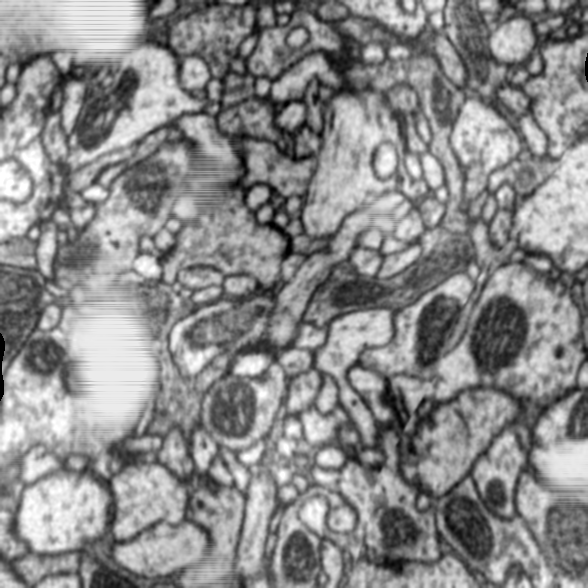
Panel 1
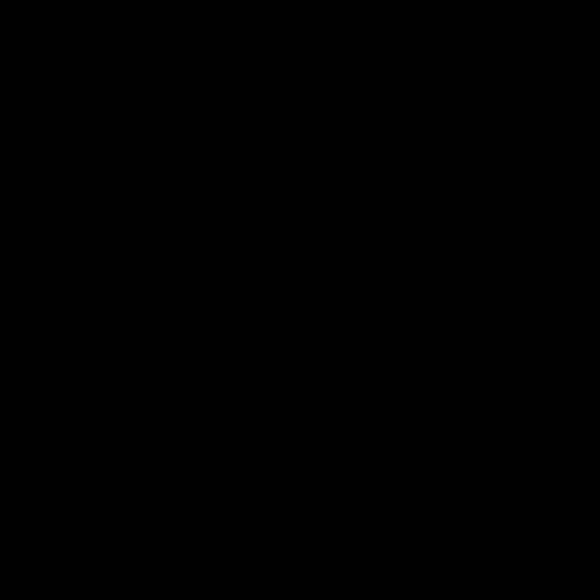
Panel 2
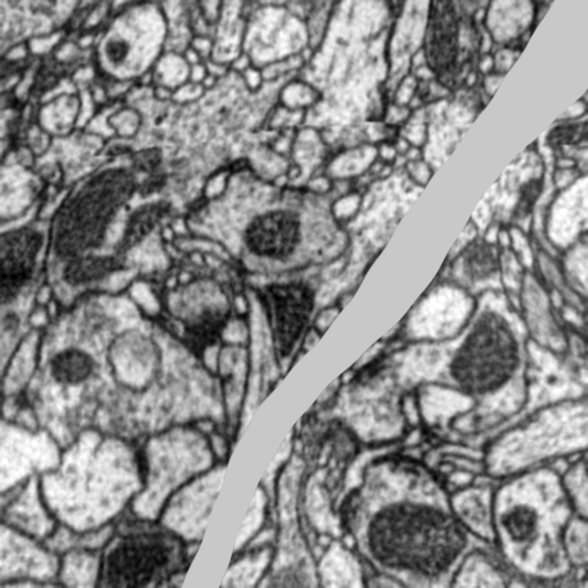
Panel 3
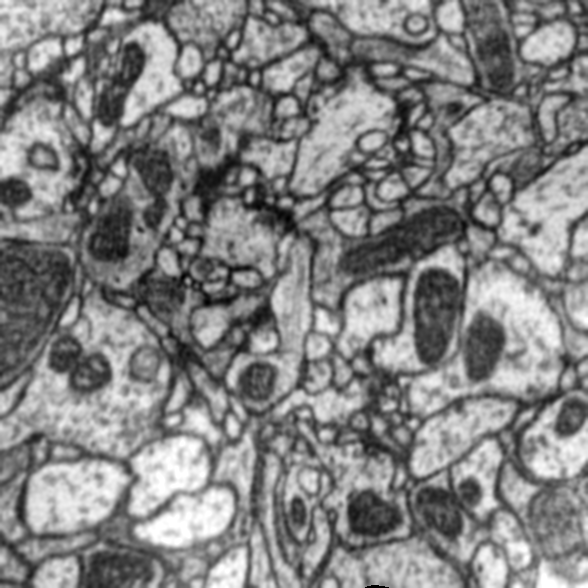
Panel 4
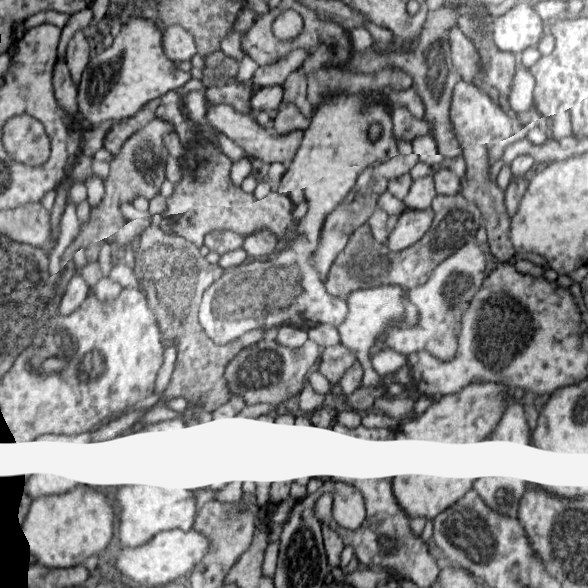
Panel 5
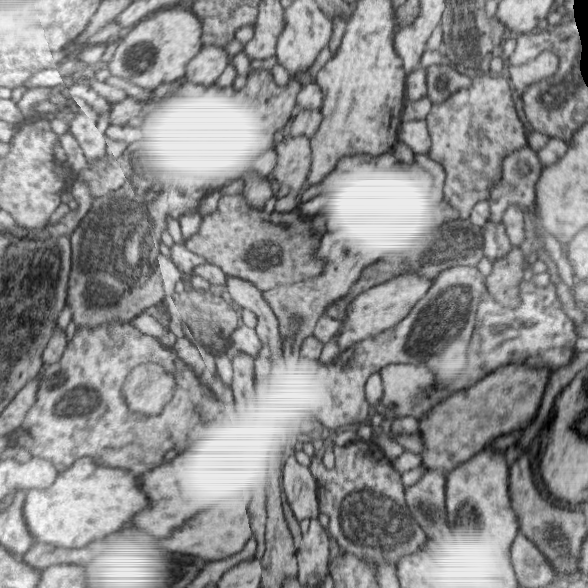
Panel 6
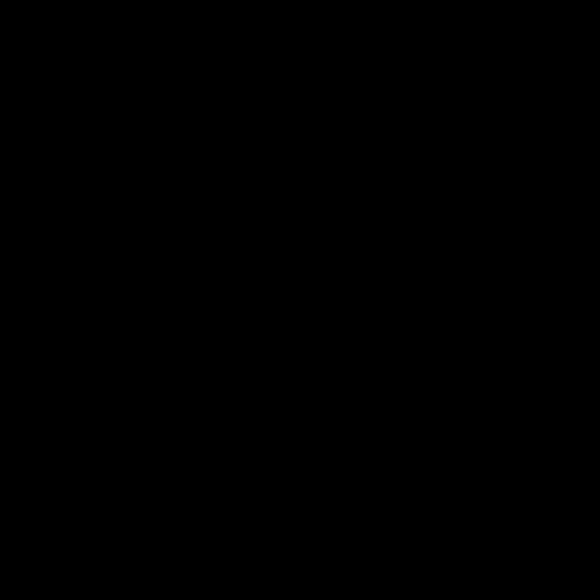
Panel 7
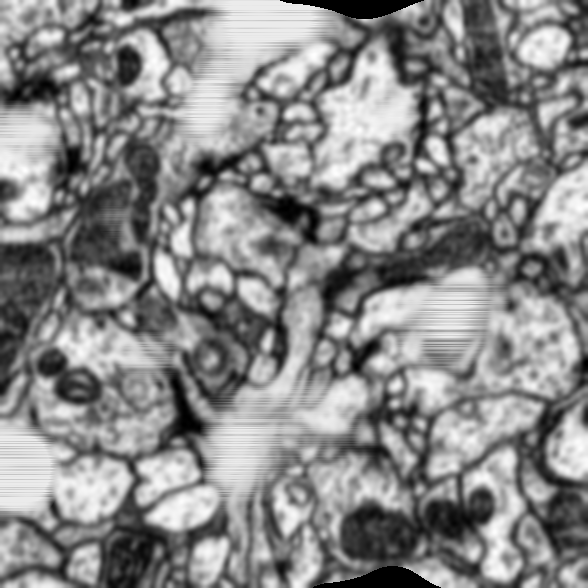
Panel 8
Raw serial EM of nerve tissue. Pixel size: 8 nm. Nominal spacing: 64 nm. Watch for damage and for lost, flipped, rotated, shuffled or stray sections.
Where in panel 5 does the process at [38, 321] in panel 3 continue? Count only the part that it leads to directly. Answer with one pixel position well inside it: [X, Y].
[77, 292]

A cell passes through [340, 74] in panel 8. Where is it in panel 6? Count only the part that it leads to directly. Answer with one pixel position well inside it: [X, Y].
[339, 26]

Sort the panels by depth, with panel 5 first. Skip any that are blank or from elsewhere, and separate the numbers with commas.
5, 1, 4, 8, 6, 3

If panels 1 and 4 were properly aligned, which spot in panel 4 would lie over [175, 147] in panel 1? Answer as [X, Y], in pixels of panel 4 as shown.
[174, 135]

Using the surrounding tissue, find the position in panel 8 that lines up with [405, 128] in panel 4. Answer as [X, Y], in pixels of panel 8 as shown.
[424, 136]

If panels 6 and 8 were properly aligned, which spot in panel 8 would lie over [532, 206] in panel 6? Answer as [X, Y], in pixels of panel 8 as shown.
[540, 207]

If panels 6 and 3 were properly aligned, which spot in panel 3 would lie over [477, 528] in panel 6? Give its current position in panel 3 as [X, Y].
[528, 522]

